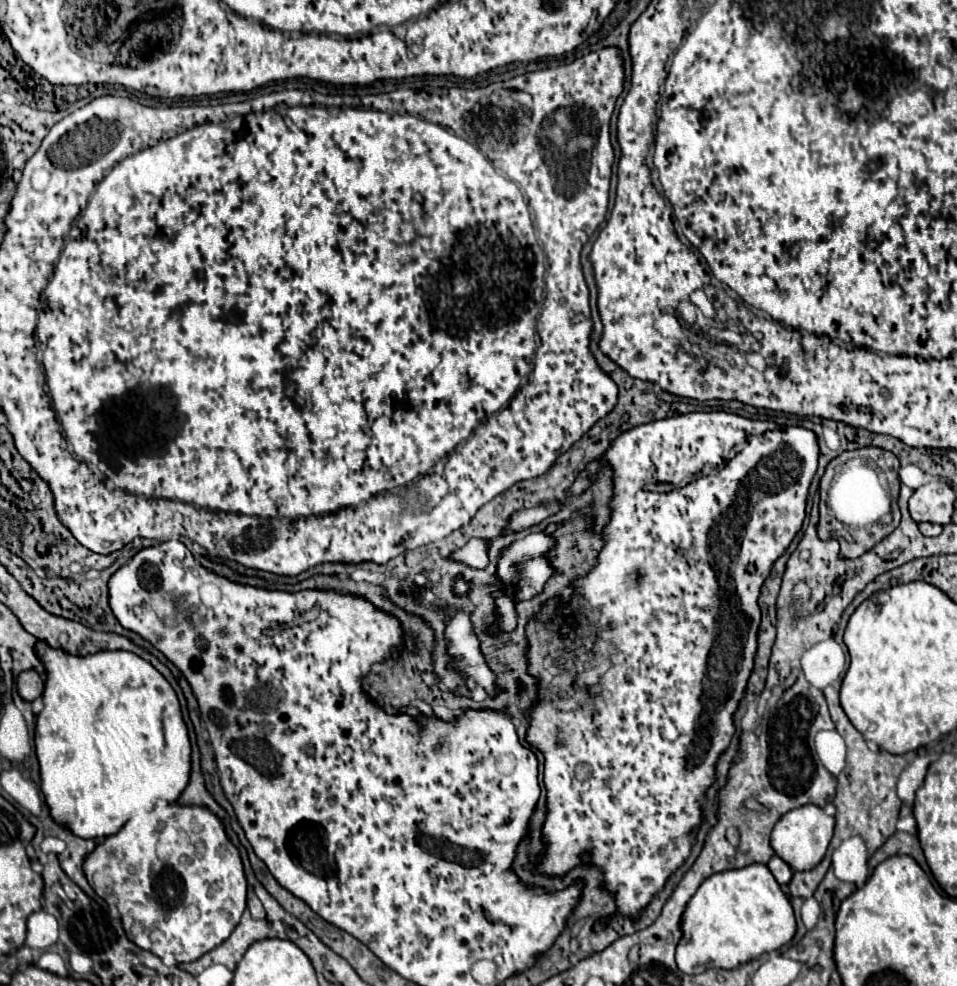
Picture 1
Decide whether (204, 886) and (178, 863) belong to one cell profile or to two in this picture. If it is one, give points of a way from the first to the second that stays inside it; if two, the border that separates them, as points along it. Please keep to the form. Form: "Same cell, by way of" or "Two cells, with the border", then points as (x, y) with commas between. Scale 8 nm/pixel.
Same cell, by way of (190, 879)

